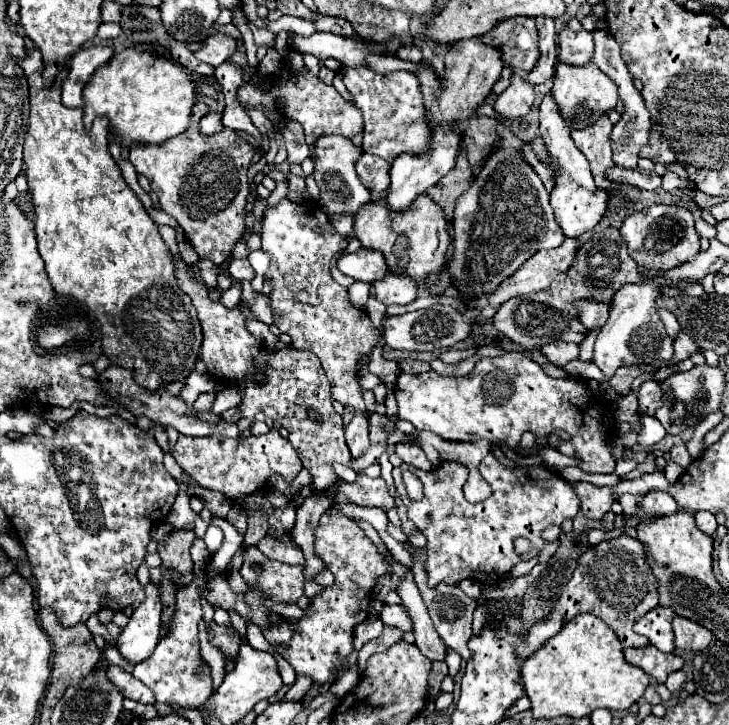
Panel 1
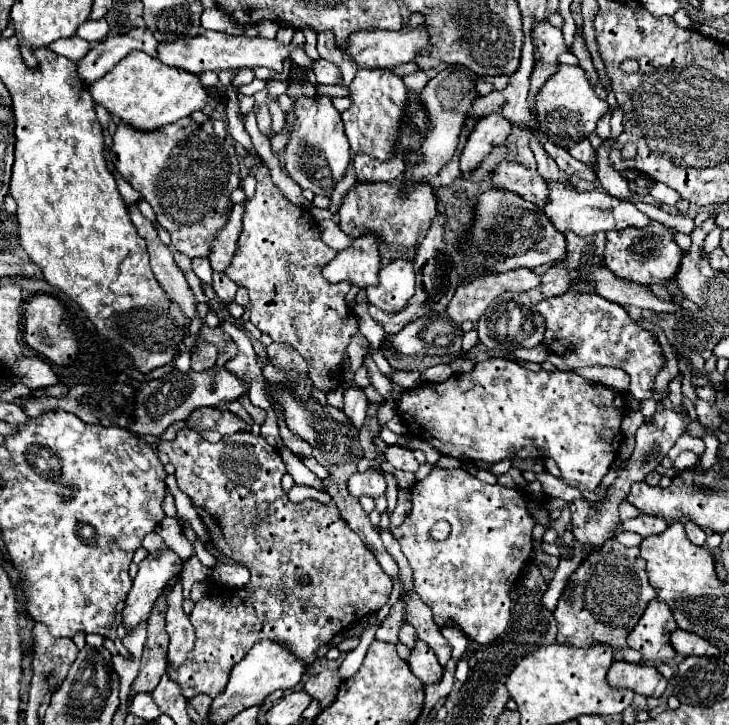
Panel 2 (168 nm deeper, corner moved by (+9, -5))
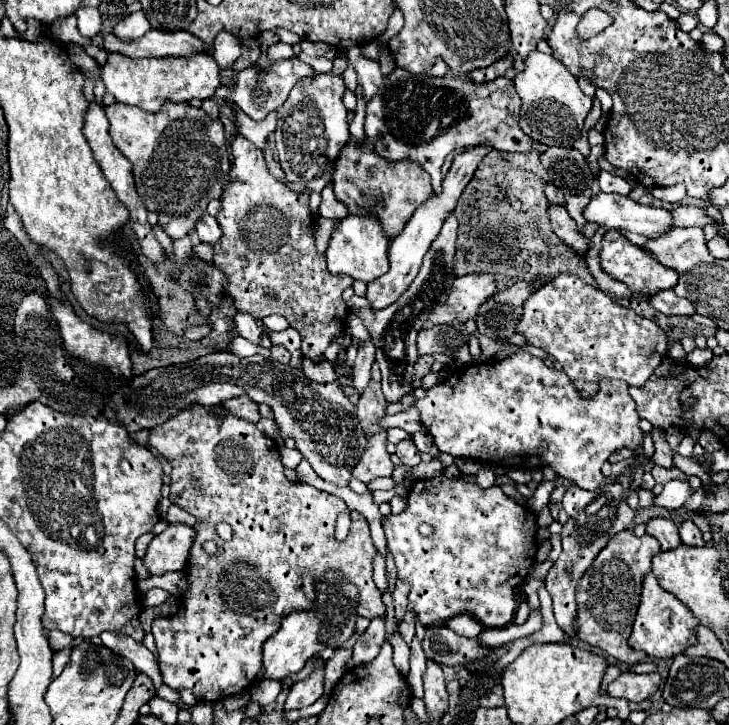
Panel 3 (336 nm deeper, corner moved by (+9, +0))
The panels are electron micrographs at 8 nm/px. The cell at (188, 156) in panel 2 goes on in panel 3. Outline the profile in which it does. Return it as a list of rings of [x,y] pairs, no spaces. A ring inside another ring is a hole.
[[[120,102],[104,110],[114,146],[132,162],[136,190],[146,208],[156,210],[158,224],[172,240],[188,236],[206,214],[208,202],[220,198],[224,184],[228,184],[232,164],[224,124],[186,102],[166,104],[156,114]]]

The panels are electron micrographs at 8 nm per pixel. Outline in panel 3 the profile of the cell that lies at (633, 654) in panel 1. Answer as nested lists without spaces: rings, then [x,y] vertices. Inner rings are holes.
[[[622,670],[620,676],[608,684],[608,694],[626,698],[632,702],[642,702],[652,696],[660,688],[660,674],[634,674],[630,670]]]

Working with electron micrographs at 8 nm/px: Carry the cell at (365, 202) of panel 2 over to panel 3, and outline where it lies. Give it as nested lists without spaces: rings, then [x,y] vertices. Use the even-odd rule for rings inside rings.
[[[350,140],[344,146],[334,166],[332,190],[336,198],[346,204],[350,214],[378,218],[388,238],[396,238],[396,234],[400,234],[400,230],[406,226],[408,218],[412,218],[416,208],[420,208],[432,196],[428,172],[416,166],[416,162],[392,164],[382,160],[366,140],[362,144]]]

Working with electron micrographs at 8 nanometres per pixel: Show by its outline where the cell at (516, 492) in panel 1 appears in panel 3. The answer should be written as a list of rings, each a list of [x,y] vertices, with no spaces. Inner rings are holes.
[[[444,472],[432,480],[416,480],[408,492],[406,510],[398,516],[390,514],[384,522],[388,550],[394,556],[398,578],[404,578],[410,584],[408,612],[404,616],[404,624],[400,624],[402,638],[408,644],[414,638],[414,616],[418,616],[424,626],[446,622],[458,614],[470,614],[486,628],[506,626],[516,612],[514,588],[524,582],[530,566],[534,564],[537,529],[535,515],[508,498],[500,486],[490,486],[484,490],[464,478],[448,478]],[[422,522],[436,528],[434,536],[426,538],[418,532]]]

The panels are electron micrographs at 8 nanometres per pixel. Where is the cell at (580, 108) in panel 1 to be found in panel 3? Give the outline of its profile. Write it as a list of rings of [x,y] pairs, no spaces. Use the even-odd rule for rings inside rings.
[[[534,50],[524,60],[524,70],[514,78],[514,84],[522,98],[522,130],[546,146],[574,146],[584,128],[584,118],[592,108],[592,98],[580,90],[576,76],[554,56]]]

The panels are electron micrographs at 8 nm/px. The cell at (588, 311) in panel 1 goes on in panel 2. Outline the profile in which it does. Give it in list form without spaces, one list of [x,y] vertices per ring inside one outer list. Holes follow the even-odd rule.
[[[574,293],[544,299],[536,305],[536,311],[544,317],[544,341],[542,345],[562,357],[570,369],[607,366],[623,369],[630,375],[630,395],[636,401],[652,397],[652,387],[658,372],[665,366],[662,353],[654,335],[636,325],[624,307],[612,303],[596,293]]]

